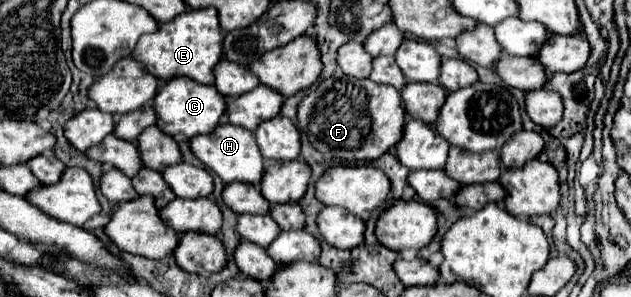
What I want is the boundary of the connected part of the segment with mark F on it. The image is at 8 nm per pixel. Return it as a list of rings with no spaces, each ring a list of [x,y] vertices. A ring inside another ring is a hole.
[[[326,78],[298,106],[298,128],[306,132],[312,146],[324,156],[344,162],[380,158],[402,140],[404,124],[406,112],[402,110],[400,92],[370,78]]]

